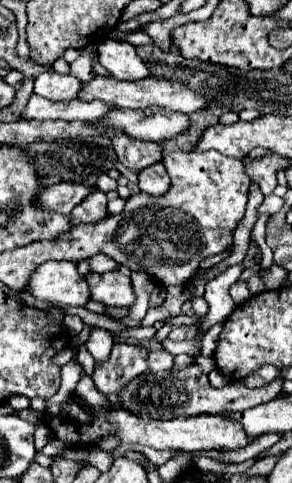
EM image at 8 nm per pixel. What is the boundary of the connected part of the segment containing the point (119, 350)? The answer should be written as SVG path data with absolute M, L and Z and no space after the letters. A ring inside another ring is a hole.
M114 343L106 361L94 363L94 385L106 395L118 395L132 379L146 371L146 349L138 345Z

